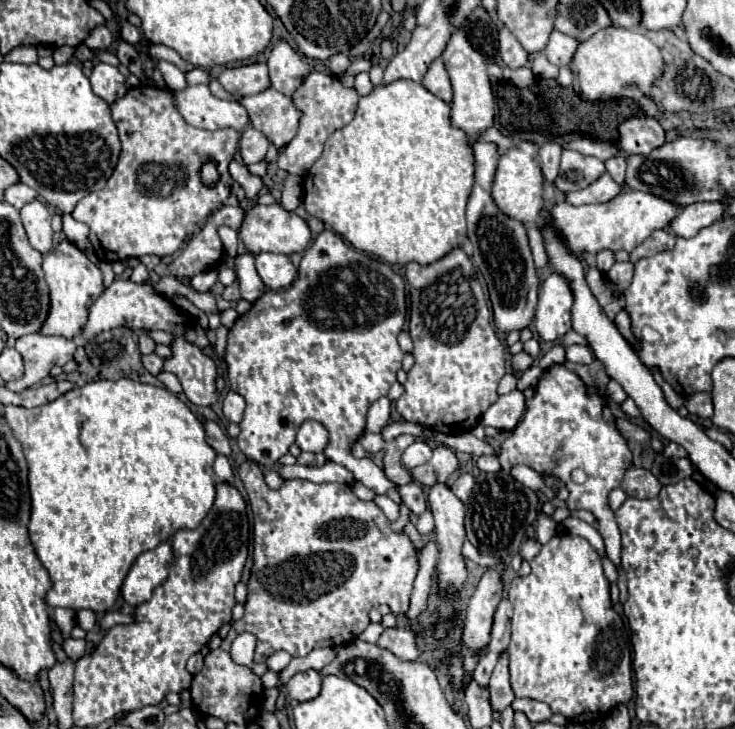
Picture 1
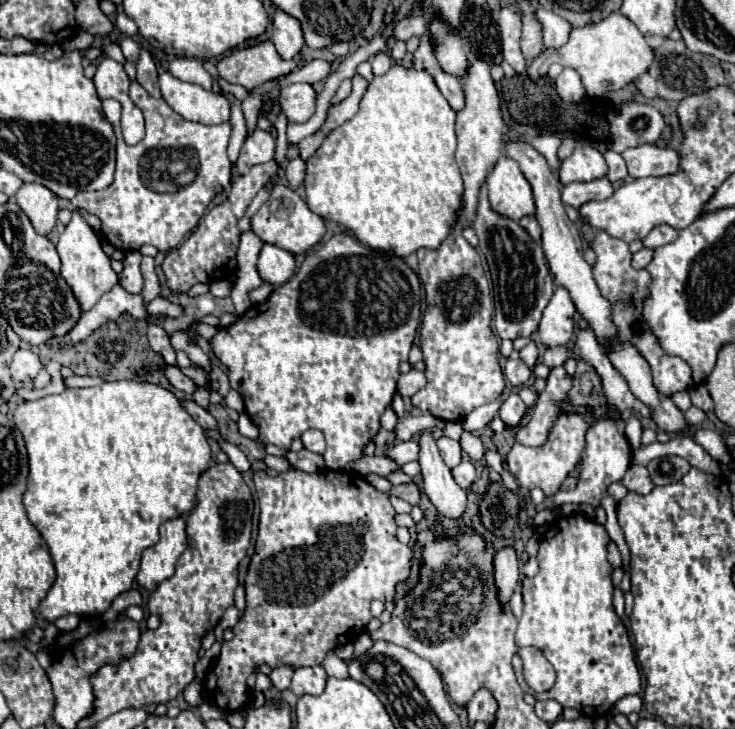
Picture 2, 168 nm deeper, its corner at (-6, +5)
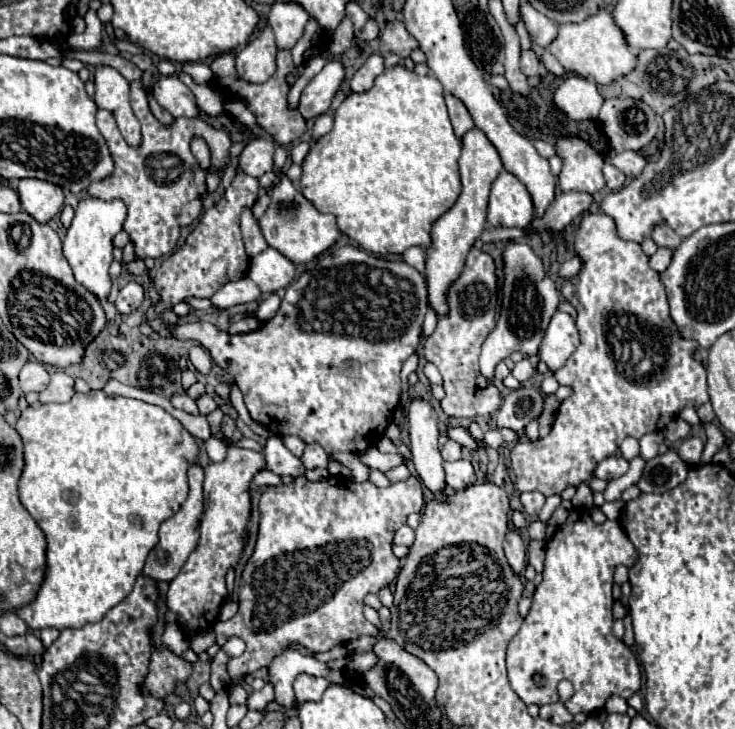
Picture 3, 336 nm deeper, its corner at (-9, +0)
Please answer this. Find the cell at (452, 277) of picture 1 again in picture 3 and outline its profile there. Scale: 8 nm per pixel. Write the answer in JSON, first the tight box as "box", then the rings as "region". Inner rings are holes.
{"box":[424,249,502,419],"region":[[[470,249],[464,271],[460,279],[448,291],[450,315],[440,317],[436,331],[424,341],[424,357],[438,367],[444,379],[446,397],[442,399],[442,409],[448,417],[474,419],[476,415],[496,413],[502,395],[492,385],[492,381],[480,375],[478,355],[486,335],[496,325],[496,263],[494,259],[478,249]]]}

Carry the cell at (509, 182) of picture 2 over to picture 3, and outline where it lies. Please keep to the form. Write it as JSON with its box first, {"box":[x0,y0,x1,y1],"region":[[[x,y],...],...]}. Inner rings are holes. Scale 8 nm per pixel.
{"box":[488,171,534,227],"region":[[[502,171],[492,183],[488,201],[488,225],[526,227],[534,217],[532,197],[526,187],[508,171]]]}

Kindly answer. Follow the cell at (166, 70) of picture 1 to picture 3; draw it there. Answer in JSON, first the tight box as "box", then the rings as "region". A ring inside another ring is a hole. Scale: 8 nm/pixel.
{"box":[178,73,224,117],"region":[[[180,73],[178,77],[180,77],[180,79],[190,87],[190,91],[194,93],[196,105],[198,105],[198,111],[200,111],[202,117],[218,117],[218,115],[224,113],[224,103],[222,103],[222,99],[218,97],[218,93],[216,93],[212,87],[194,83],[192,77],[186,75],[186,73]]]}

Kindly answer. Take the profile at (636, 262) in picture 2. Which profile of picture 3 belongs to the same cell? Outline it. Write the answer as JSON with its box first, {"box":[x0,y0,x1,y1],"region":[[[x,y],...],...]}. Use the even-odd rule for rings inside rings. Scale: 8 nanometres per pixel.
{"box":[650,249,672,273],"region":[[[658,249],[658,251],[650,257],[650,267],[652,267],[654,271],[662,273],[662,271],[668,269],[670,261],[672,261],[672,251],[670,251],[670,249]]]}

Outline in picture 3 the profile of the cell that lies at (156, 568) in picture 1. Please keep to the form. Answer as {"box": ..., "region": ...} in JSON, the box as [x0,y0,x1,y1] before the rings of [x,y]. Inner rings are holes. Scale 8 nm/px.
{"box":[144,463,204,581],"region":[[[198,463],[190,465],[188,469],[188,485],[190,485],[190,491],[188,491],[188,497],[186,501],[180,505],[180,509],[170,517],[166,519],[162,525],[160,525],[160,541],[158,545],[150,551],[148,559],[146,559],[146,565],[144,565],[144,575],[146,577],[152,577],[156,581],[172,581],[178,571],[182,569],[182,565],[186,563],[188,555],[196,549],[196,543],[198,543],[198,525],[200,525],[200,517],[202,517],[202,509],[204,509],[204,497],[202,497],[202,481],[204,481],[204,471]]]}

